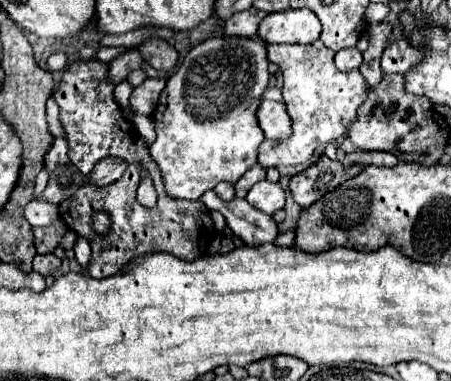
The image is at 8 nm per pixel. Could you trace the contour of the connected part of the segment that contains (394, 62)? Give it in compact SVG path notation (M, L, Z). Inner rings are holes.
M397 39L393 41L381 55L381 67L383 67L383 73L405 73L411 69L411 65L419 63L419 59L423 59L423 51L421 49L415 49L411 47L409 43L405 43L405 39ZM399 43L399 45L395 45Z

